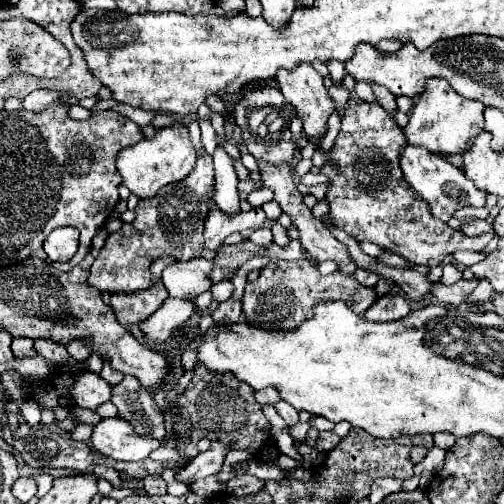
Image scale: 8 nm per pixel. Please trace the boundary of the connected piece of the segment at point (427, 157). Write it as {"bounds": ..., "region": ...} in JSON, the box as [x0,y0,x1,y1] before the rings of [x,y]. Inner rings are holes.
{"bounds":[400,146,486,222],"region":[[[406,146],[400,156],[400,166],[404,172],[404,180],[420,194],[420,198],[430,206],[430,212],[436,220],[448,222],[456,210],[464,206],[480,208],[486,204],[486,192],[480,192],[454,164],[448,164],[442,156],[432,156],[432,152],[424,152],[424,148]]]}

